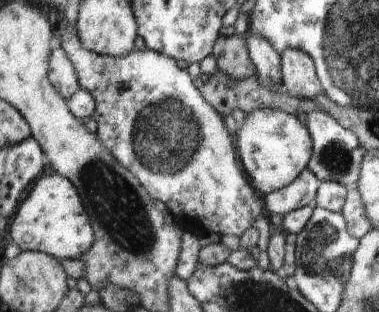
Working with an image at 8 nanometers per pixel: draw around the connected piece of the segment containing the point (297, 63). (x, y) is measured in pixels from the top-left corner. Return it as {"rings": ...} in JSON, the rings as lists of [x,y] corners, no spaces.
{"rings":[[[298,49],[281,52],[283,88],[293,97],[315,99],[323,92],[312,58]]]}

